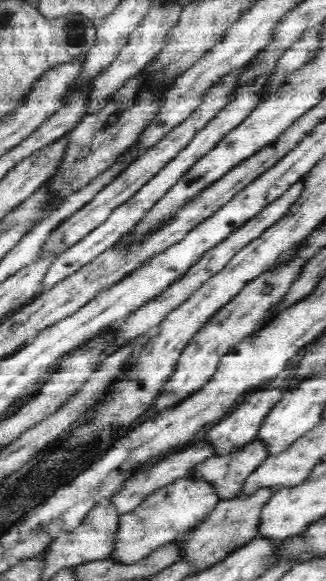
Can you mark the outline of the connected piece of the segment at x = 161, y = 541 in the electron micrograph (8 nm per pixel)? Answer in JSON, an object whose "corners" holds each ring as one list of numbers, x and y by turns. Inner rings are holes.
{"corners":[[199,479,177,480,161,486,151,492,131,512,118,517,118,528,115,529,114,549,111,549,110,559,119,564,132,564,154,549,177,541,183,534,189,533,199,525,212,509,221,501,211,488,208,481]]}

